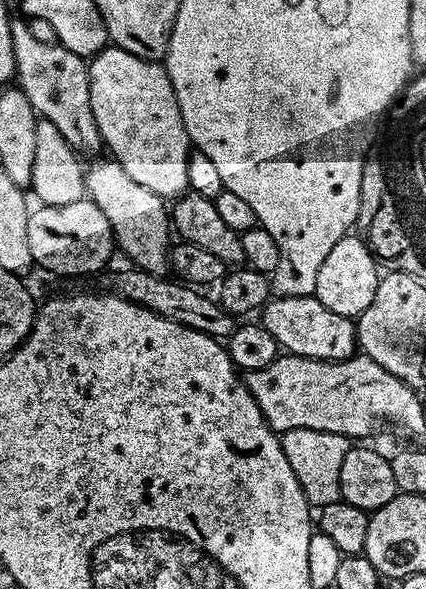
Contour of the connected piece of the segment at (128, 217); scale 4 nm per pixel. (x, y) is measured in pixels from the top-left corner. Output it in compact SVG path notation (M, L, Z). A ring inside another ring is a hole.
M95 160L92 166L88 165L85 170L85 177L87 180L87 193L86 197L90 199L90 201L95 202L97 204L97 208L101 208L101 212L105 212L105 220L109 220L109 224L111 225L111 231L113 232L113 236L115 237L116 247L121 251L123 249L123 254L128 258L130 265L132 267L144 270L145 272L149 272L150 274L161 274L166 275L169 270L169 255L171 252L171 247L173 245L173 223L169 217L169 206L164 199L158 198L156 194L153 192L149 192L149 188L144 188L142 184L137 184L137 180L132 180L129 176L129 172L125 172L125 168L121 168L121 164L114 160L106 160L107 162L99 162L103 160Z

